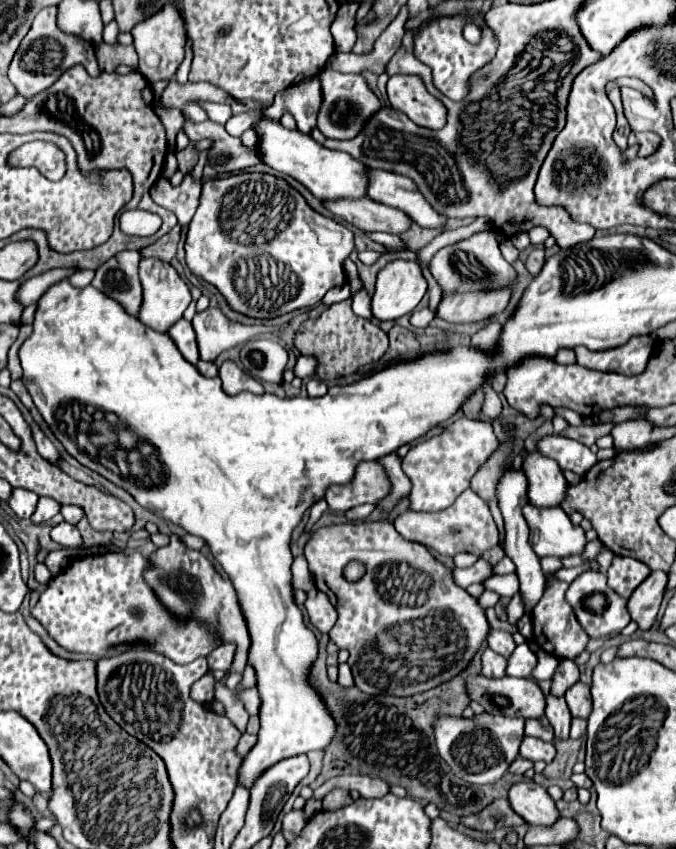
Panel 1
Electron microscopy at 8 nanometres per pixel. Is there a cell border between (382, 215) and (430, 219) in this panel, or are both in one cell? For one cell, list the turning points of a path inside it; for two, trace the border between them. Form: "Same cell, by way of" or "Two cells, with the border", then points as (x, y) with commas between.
Two cells, with the border (366, 195), (371, 200), (375, 200), (375, 202), (380, 202), (405, 212), (412, 222)

